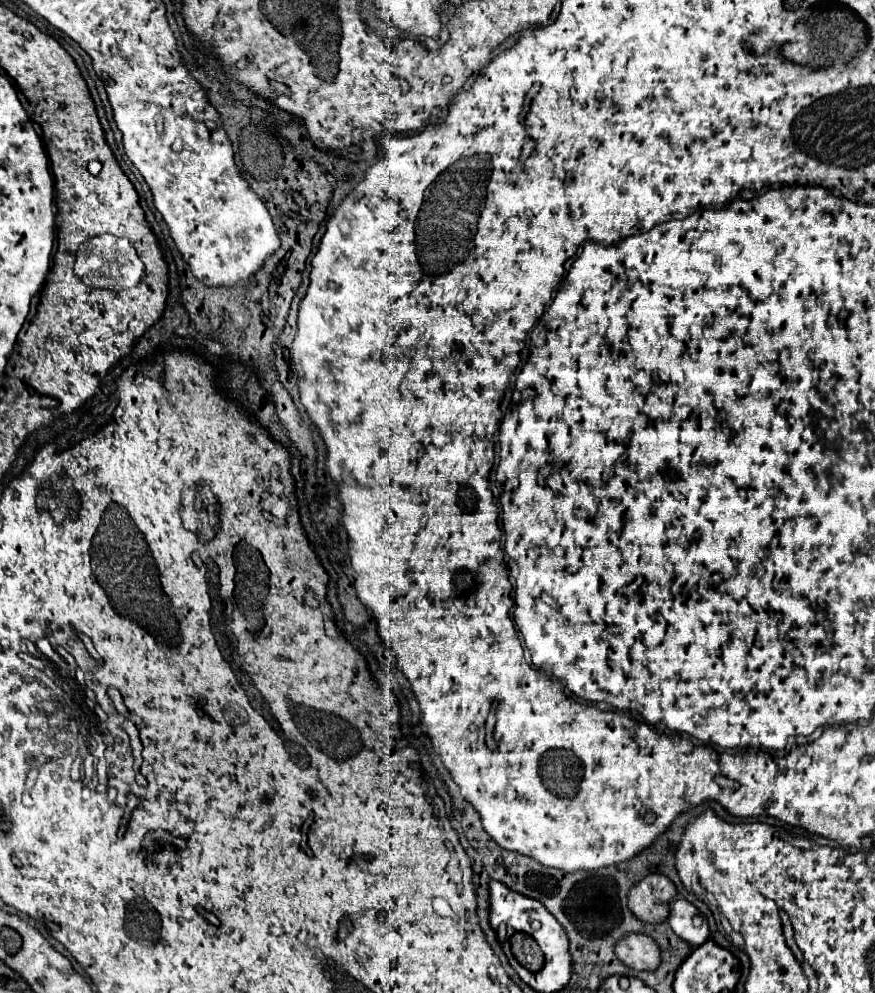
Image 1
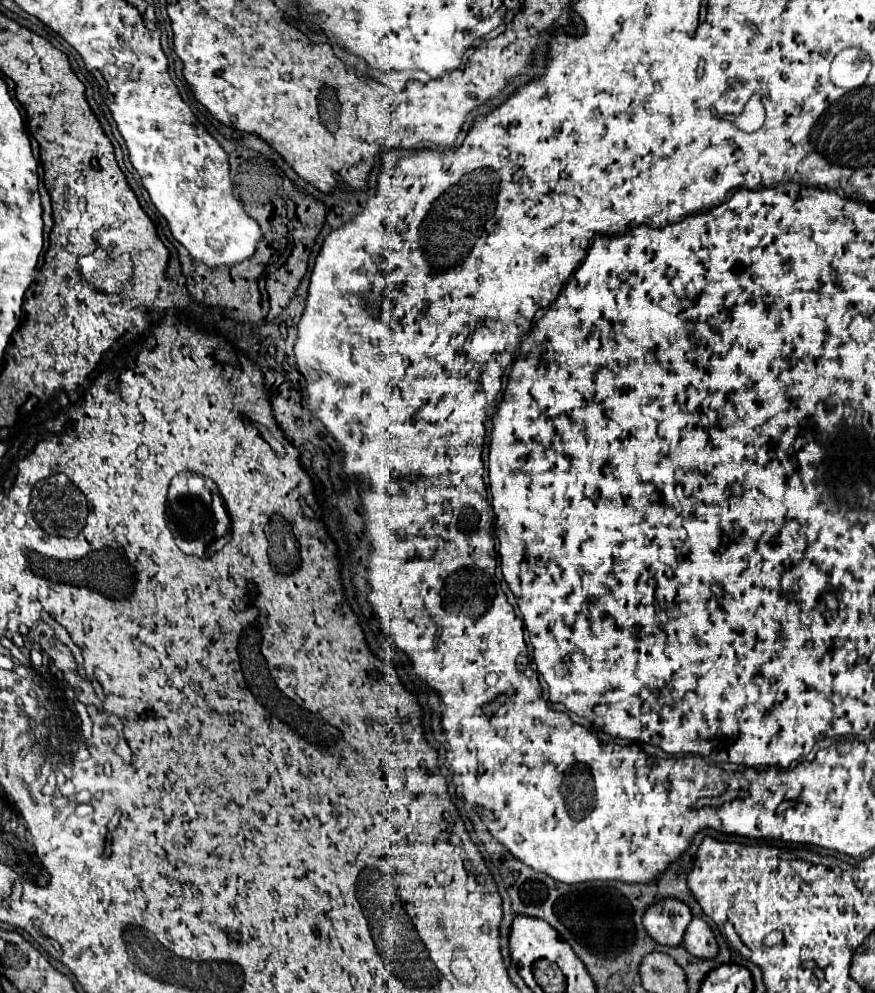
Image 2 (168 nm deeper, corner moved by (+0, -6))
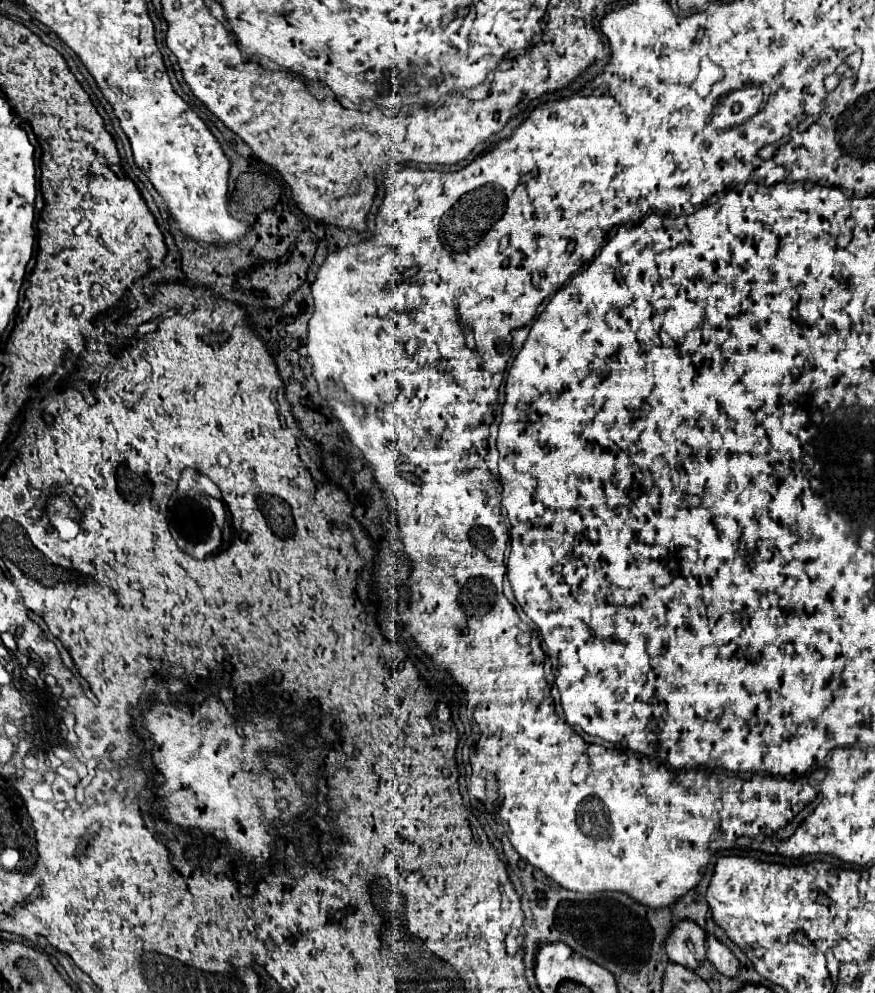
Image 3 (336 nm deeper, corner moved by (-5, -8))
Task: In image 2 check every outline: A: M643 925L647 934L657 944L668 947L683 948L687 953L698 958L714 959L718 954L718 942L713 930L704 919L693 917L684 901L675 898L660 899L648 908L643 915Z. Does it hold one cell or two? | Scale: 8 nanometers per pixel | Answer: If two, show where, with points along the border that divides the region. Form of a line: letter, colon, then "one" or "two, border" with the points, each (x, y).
A: two, border (693, 917), (686, 926), (685, 933), (682, 936), (682, 947)

